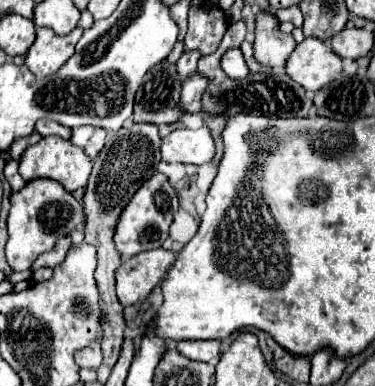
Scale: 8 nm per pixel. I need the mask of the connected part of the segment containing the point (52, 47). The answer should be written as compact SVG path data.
M38 27L36 41L32 43L26 55L26 67L38 79L56 73L60 65L64 65L74 55L74 47L82 37L82 31L82 27L76 27L72 33L60 37L46 27Z

